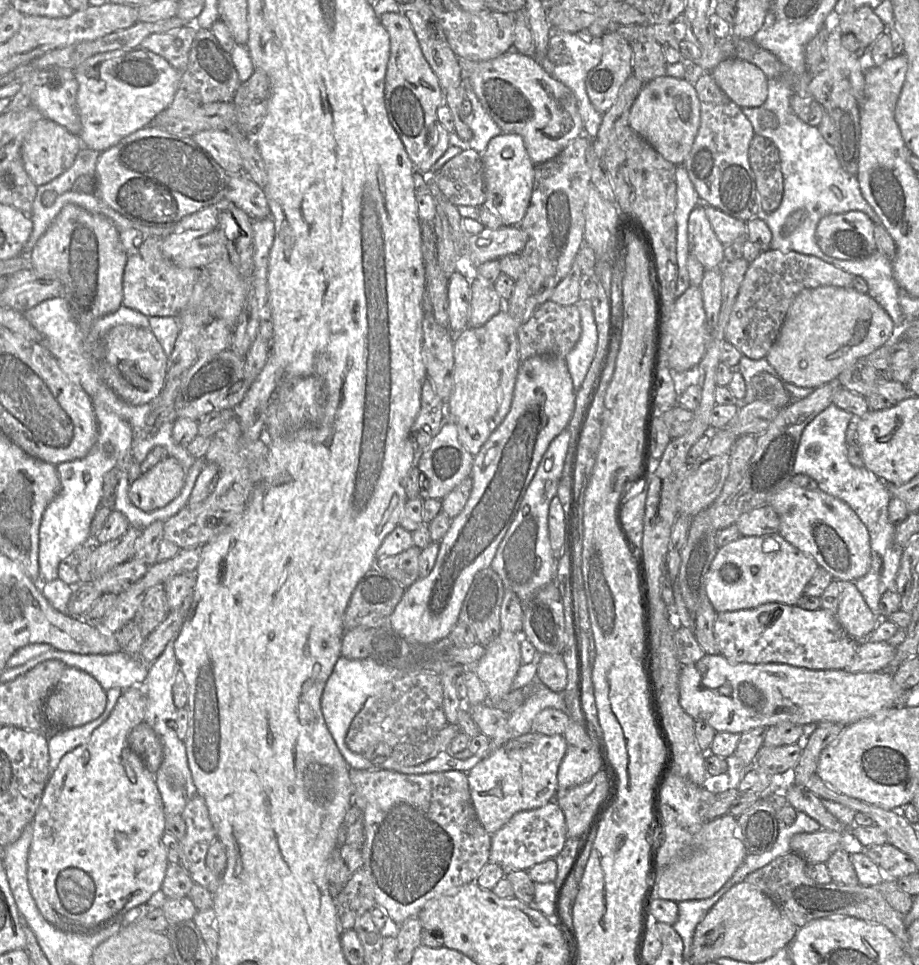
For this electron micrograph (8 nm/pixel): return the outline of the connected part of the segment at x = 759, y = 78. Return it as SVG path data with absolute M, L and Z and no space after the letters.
M730 58L722 61L711 72L723 93L740 108L757 108L768 96L768 79L754 64Z

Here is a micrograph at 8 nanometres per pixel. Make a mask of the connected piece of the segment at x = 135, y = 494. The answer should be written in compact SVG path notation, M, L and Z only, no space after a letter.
M168 457L130 484L128 496L144 512L167 506L181 492L187 470L175 457Z

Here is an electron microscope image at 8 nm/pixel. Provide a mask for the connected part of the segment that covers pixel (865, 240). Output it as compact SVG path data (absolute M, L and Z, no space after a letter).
M850 211L824 216L818 222L815 238L830 257L861 260L877 251L873 221L864 213Z

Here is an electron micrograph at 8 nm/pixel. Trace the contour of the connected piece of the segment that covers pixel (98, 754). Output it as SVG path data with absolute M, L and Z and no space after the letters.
M133 686L125 689L110 716L92 732L89 741L67 752L61 758L44 788L40 804L32 820L33 835L27 860L27 878L31 895L39 912L47 922L60 931L92 935L100 929L120 921L123 915L130 909L141 904L156 901L156 899L162 896L161 886L170 863L166 847L162 842L163 833L166 831L166 812L155 782L155 775L145 767L128 743L128 735L132 729L144 722L145 709L146 695L143 687Z

